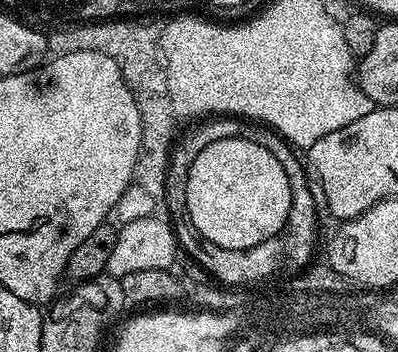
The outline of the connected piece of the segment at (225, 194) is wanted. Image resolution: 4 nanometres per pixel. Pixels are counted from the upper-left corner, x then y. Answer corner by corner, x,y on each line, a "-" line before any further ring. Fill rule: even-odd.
242,135
199,151
187,179
187,211
203,239
227,249
255,248
275,235
291,208
291,183
279,159

